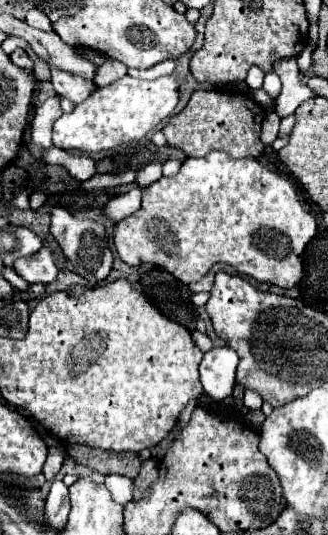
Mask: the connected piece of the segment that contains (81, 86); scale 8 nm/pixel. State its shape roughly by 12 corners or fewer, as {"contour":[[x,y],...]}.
{"contour":[[50,67],[52,85],[60,97],[82,103],[92,81]]}

